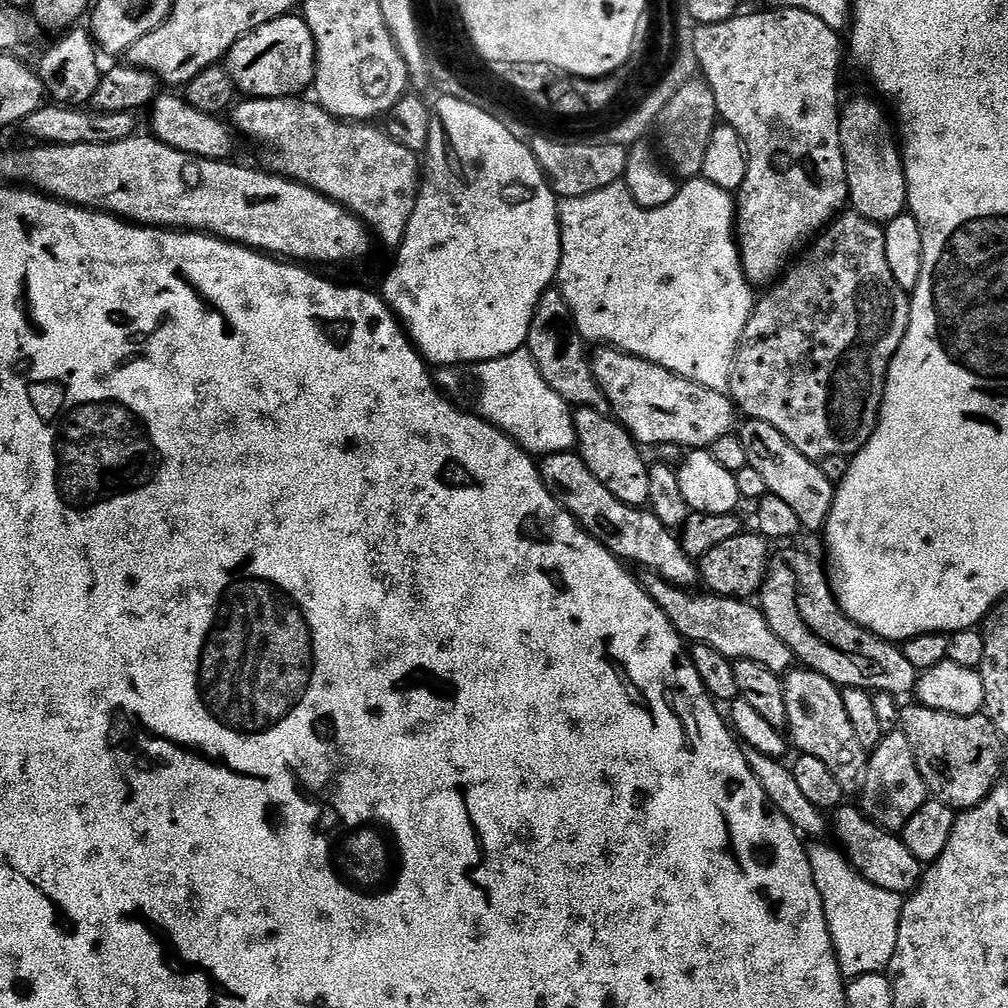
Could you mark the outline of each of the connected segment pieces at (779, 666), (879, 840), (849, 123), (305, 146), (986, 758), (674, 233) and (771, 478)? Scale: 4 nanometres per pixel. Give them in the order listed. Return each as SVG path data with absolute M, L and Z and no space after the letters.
M645 571L642 576L644 589L648 591L648 596L660 608L662 614L676 628L676 633L685 641L692 644L705 644L718 650L727 660L749 660L758 666L762 666L770 672L777 674L787 674L793 671L794 657L791 648L784 643L774 631L771 630L768 623L764 620L764 613L760 611L755 603L747 600L731 600L725 596L714 596L703 594L698 596L698 592L687 588L677 588L674 584L668 584L656 575L655 572Z
M844 806L835 813L834 832L840 839L839 847L845 857L850 861L856 873L866 882L878 886L882 890L890 890L900 897L907 897L915 892L920 885L922 865L910 850L906 850L903 839L899 835L890 833L884 828L879 828L874 822L870 822L859 807Z
M856 96L843 105L840 113L840 145L846 162L848 198L851 211L881 226L905 215L908 206L908 183L901 149L894 128L888 125L879 99Z
M283 96L282 98L270 98L269 100L257 100L255 98L244 98L233 107L230 113L231 123L234 125L235 131L241 137L245 136L248 140L253 140L256 144L261 144L262 147L268 151L268 164L267 167L271 169L275 175L285 176L288 179L295 181L297 184L304 184L307 188L312 188L316 192L322 193L326 198L330 198L336 204L348 209L356 216L359 216L365 224L368 225L371 235L377 241L380 240L386 247L392 248L391 250L399 249L401 242L404 240L404 235L408 229L410 222L410 214L414 214L414 206L416 205L416 196L420 193L420 186L422 183L422 164L418 161L417 153L406 150L406 146L398 143L393 136L389 136L383 127L372 128L371 123L368 122L349 122L347 120L337 120L335 116L330 115L327 110L320 107L319 104L313 102L308 98L297 98L294 96Z
M919 702L911 703L905 708L903 705L898 716L898 724L914 750L916 765L929 793L953 810L967 810L978 806L978 802L986 799L1001 779L1000 763L1004 760L1004 748L1000 745L1002 743L1000 733L996 731L996 727L992 725L987 715L959 716L958 714L928 708Z
M697 178L683 181L679 185L676 196L670 202L666 202L666 206L639 208L627 184L621 182L606 186L594 194L586 194L578 198L565 196L557 203L556 213L560 215L558 291L563 294L565 302L570 306L572 323L576 325L577 333L593 345L604 345L616 348L620 352L628 352L631 356L654 362L690 382L698 382L698 386L727 393L732 386L732 367L736 361L736 351L740 349L740 339L754 311L754 295L752 296L754 288L748 283L747 278L744 277L744 270L740 267L740 249L736 246L734 235L736 205L733 193L714 186L714 182Z
M745 419L739 425L738 435L748 455L748 467L758 470L769 493L782 498L782 502L787 502L794 509L805 533L823 533L836 497L834 480L820 469L823 467L817 461L806 458L806 454L794 450L794 446L790 446L790 442L786 442L786 438L782 438L782 434L778 434L778 430L770 426L770 422Z

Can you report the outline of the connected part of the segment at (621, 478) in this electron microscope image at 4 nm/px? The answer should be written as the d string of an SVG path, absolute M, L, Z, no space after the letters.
M578 408L574 412L576 427L576 448L578 454L590 466L590 474L614 494L622 503L631 508L644 508L650 498L650 467L649 461L644 461L641 449L628 431L615 419L609 418L598 408Z

